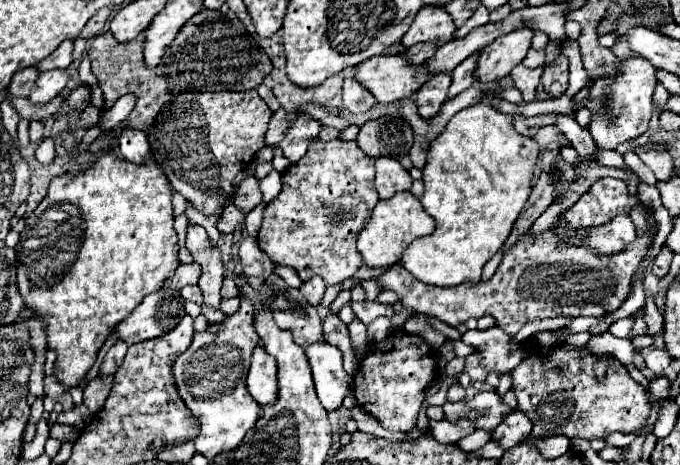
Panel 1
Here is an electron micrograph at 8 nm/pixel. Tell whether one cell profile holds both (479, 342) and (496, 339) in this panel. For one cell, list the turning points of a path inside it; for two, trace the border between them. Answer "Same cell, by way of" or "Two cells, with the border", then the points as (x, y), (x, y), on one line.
Same cell, by way of (486, 336)

